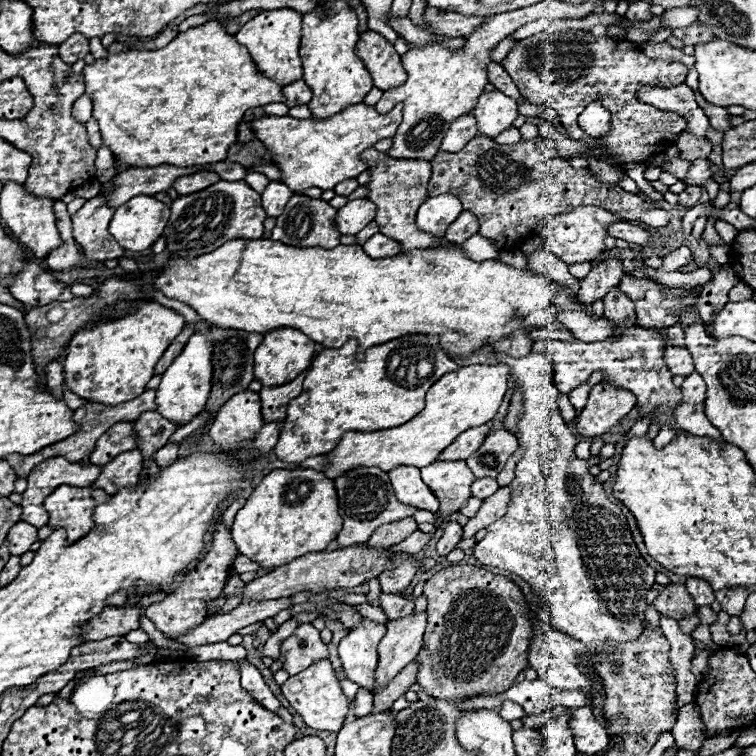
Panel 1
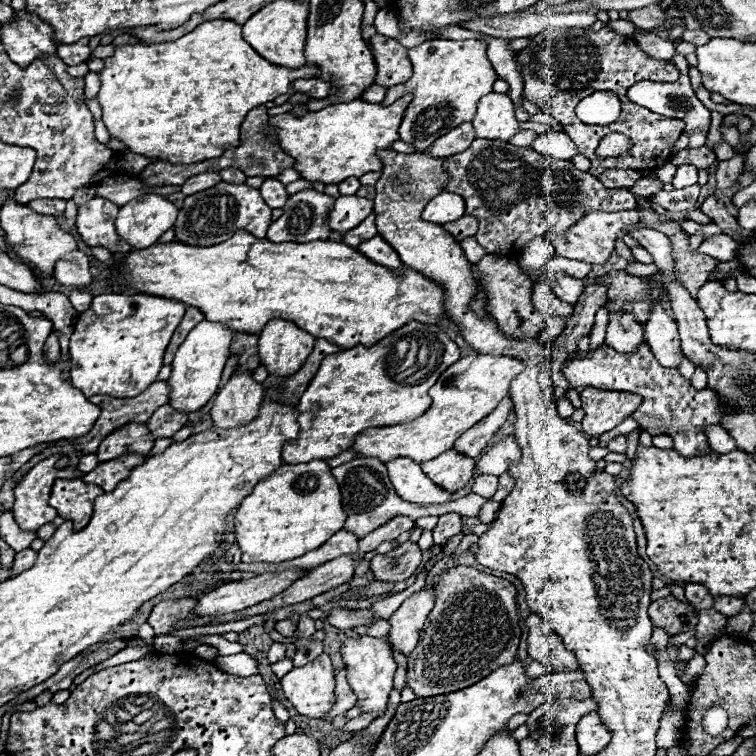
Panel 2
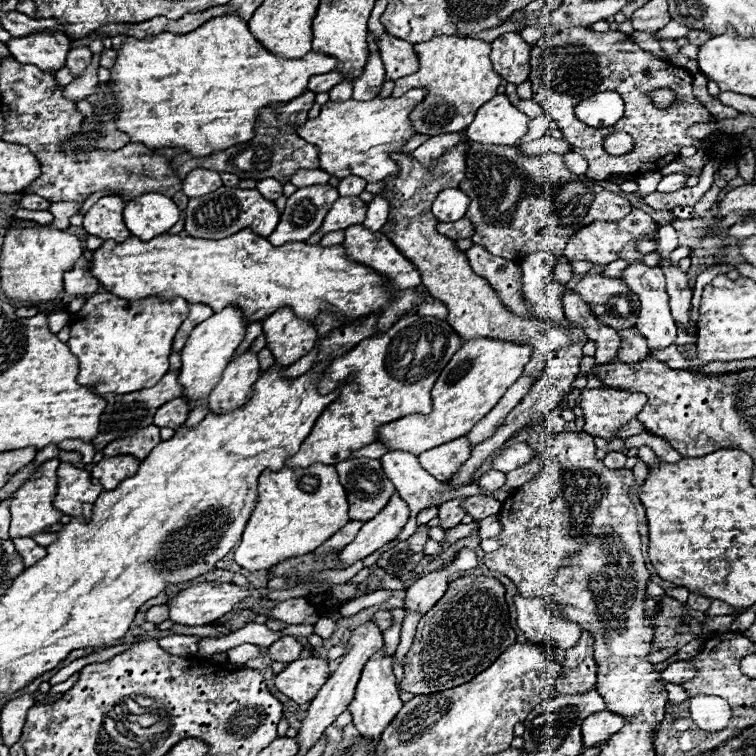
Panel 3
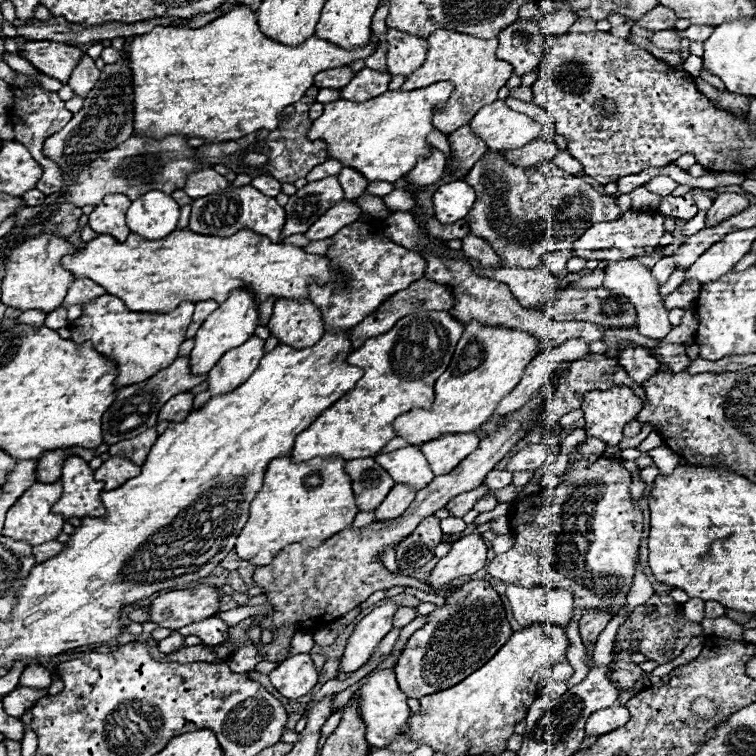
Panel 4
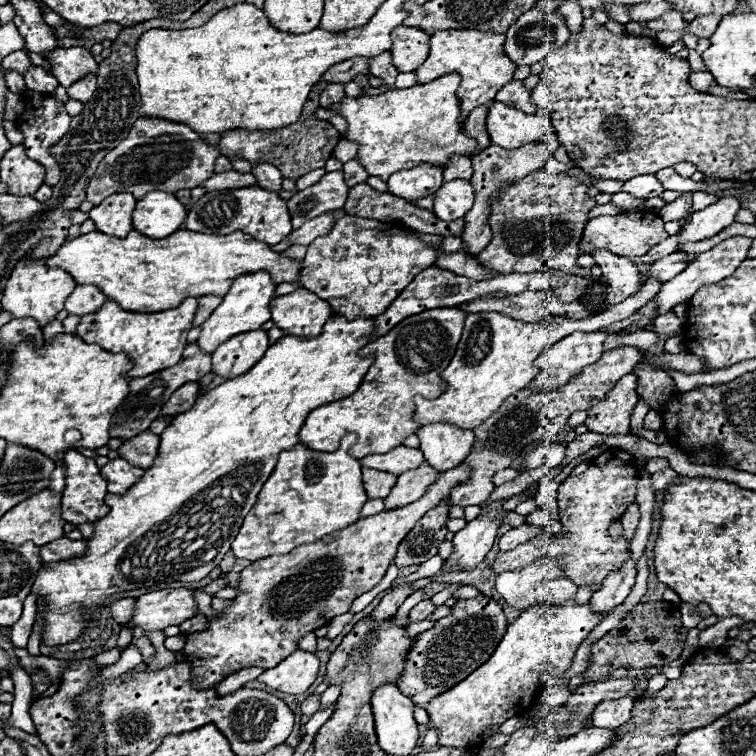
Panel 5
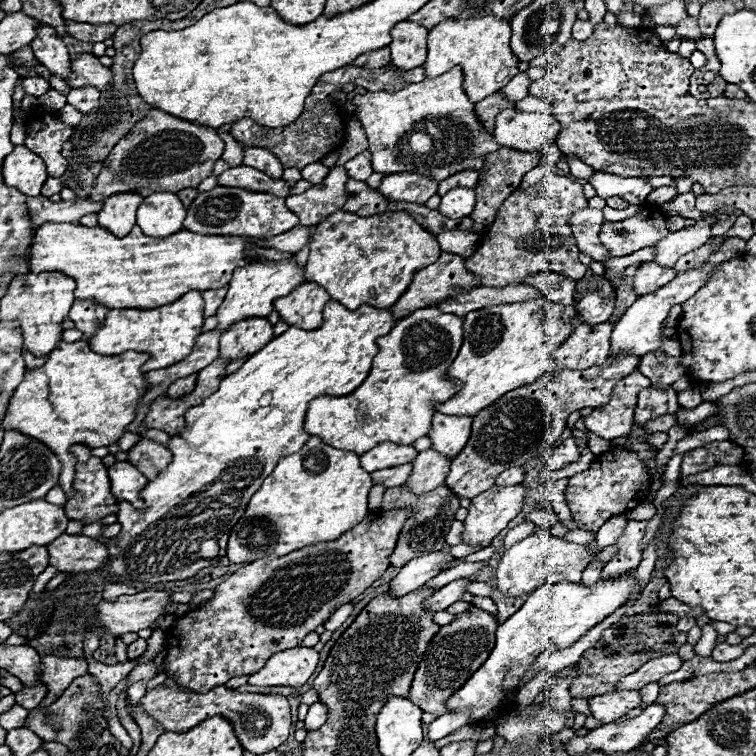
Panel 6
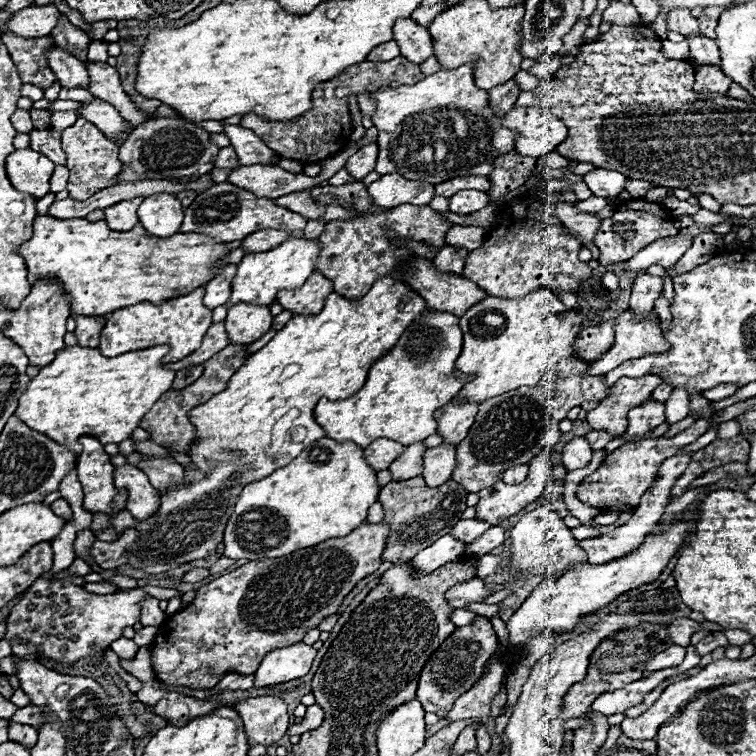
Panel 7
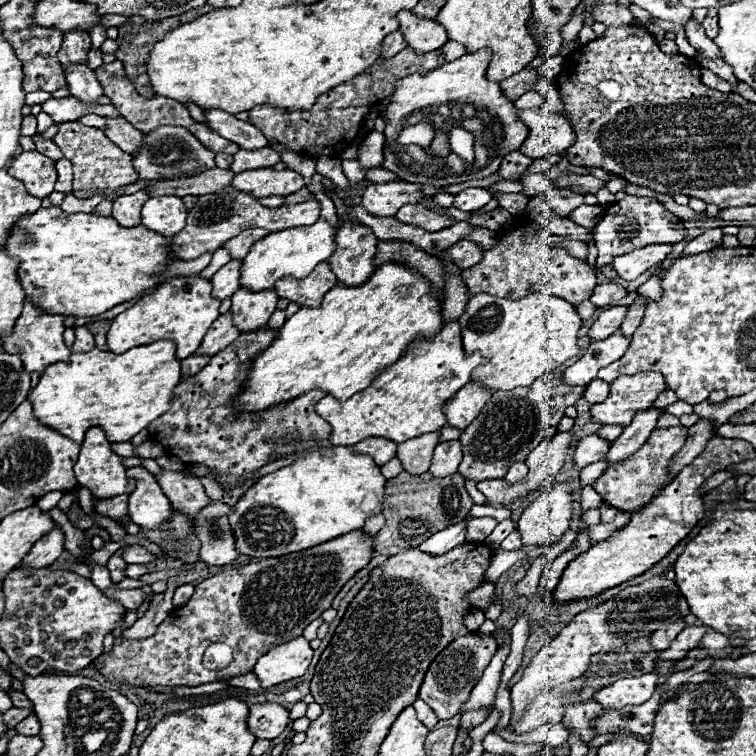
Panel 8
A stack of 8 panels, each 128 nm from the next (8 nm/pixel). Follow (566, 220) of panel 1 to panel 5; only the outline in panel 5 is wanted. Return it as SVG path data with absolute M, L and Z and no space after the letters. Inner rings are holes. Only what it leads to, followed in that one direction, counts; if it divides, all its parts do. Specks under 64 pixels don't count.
M632 212L632 214L618 214L618 216L598 216L592 218L586 224L580 252L592 254L594 248L598 250L610 250L616 256L646 256L648 250L662 240L666 240L668 234L664 232L664 220L654 212Z

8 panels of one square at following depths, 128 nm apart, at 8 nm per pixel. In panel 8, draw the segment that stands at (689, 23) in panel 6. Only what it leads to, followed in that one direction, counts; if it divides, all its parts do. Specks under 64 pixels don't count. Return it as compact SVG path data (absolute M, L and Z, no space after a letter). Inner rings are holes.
M700 52L694 56L698 62L700 62L700 66L702 68L708 68L708 70L712 70L714 74L718 74L720 78L724 78L724 80L728 80L732 86L736 86L738 84L738 80L736 80L736 76L734 76L734 72L732 72L732 68L720 58L720 60L704 60L702 56L700 56Z

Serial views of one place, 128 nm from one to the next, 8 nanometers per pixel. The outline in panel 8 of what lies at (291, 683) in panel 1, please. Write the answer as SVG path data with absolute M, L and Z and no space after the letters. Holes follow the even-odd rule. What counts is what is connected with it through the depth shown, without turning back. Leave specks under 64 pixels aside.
M294 638L282 646L276 646L268 650L258 662L256 668L252 670L262 688L276 686L280 682L288 682L292 678L304 676L310 662L312 662L314 650L310 648L306 638Z

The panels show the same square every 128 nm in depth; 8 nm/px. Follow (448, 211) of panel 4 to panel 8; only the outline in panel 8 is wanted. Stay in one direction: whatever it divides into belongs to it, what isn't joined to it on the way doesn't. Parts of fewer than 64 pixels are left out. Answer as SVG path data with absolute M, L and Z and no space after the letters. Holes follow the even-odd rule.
M466 188L454 196L454 208L462 212L478 212L492 200L492 194L488 194L484 188Z

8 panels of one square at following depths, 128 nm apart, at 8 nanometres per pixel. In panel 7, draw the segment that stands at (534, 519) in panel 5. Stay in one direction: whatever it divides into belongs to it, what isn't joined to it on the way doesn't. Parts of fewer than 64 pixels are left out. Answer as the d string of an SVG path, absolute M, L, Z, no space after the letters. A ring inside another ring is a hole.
M684 454L684 456L672 456L668 458L662 466L660 466L660 472L658 472L658 480L654 482L654 486L642 496L638 508L634 510L632 518L624 524L624 526L618 526L616 530L612 530L610 534L600 534L600 536L592 536L592 538L586 538L580 542L580 546L586 550L588 554L588 562L592 564L608 564L608 560L616 560L620 556L626 556L628 552L636 552L636 548L640 548L640 542L644 540L644 536L648 536L654 526L658 524L660 516L664 514L664 508L666 504L670 502L670 488L674 486L674 480L680 472L684 472L684 468L688 466L690 462L690 456L692 454Z

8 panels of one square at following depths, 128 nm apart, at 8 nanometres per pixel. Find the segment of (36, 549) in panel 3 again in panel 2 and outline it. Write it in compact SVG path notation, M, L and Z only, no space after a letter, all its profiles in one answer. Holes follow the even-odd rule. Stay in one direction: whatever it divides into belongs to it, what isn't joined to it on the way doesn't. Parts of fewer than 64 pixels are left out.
M26 548L26 550L22 550L22 552L16 552L16 556L14 556L14 566L12 566L12 576L28 570L28 568L34 564L34 560L36 560L36 552L30 550L30 548Z

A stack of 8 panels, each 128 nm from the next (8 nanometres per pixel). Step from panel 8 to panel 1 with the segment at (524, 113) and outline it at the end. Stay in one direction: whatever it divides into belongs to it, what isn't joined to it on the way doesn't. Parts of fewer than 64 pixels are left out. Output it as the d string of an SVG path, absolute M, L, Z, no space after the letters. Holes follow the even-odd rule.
M500 90L484 92L478 98L474 116L478 120L478 132L492 138L512 126L514 118L518 116L518 104Z

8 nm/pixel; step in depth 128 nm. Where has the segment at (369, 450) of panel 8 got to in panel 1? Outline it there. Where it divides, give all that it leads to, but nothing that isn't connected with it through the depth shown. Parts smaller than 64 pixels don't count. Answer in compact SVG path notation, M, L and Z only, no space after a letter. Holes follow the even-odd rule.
M398 466L390 470L388 476L396 498L402 504L428 510L428 512L438 512L438 500L428 490L428 486L420 480L420 470L416 466Z

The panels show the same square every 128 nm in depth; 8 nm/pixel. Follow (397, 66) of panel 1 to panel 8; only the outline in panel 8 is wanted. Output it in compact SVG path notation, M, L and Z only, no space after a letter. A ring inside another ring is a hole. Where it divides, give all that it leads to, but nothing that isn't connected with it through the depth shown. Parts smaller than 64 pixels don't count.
M410 10L398 12L398 24L408 48L414 52L434 52L448 42L446 30L438 26L436 20L418 18Z

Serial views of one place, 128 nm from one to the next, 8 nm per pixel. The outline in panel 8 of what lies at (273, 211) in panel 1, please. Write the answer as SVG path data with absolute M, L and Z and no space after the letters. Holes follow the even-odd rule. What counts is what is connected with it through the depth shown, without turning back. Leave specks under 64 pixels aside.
M210 110L206 112L206 124L208 128L212 128L214 132L218 132L220 136L236 142L242 150L260 150L268 146L268 140L264 138L264 134L254 128L248 122L238 120L234 114L228 114L224 110Z

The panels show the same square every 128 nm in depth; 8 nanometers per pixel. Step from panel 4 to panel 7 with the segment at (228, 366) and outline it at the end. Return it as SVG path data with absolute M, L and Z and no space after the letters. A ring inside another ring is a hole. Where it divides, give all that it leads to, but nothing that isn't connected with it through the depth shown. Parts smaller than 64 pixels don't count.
M236 304L228 310L226 332L232 344L252 344L260 340L272 326L272 316L268 306Z

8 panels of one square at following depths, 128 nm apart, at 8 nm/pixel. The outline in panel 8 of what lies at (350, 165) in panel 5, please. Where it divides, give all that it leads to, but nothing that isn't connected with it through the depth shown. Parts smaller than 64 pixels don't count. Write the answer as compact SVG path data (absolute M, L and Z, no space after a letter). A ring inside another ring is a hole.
M370 132L358 148L358 162L362 168L378 168L382 164L382 148L384 148L384 134Z

